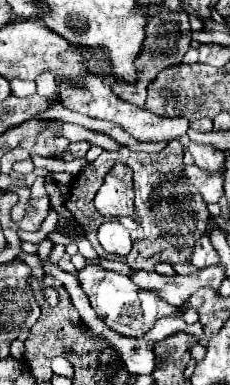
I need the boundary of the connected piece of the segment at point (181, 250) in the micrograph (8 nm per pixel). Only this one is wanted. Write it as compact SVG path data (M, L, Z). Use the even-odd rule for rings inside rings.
M171 141L161 153L139 153L131 151L129 147L121 145L117 151L103 151L95 161L89 163L87 169L83 169L89 179L93 171L101 171L105 167L113 167L113 161L121 161L133 169L133 183L135 183L135 221L131 223L131 217L123 217L121 223L129 229L133 249L129 255L111 255L102 249L97 236L97 227L105 223L105 217L97 211L85 219L87 238L100 257L108 260L117 260L127 264L134 270L154 271L157 263L167 262L173 264L190 263L193 247L207 227L207 205L199 197L197 189L187 185L181 173L183 163L183 145L179 141ZM183 197L183 203L175 203Z

